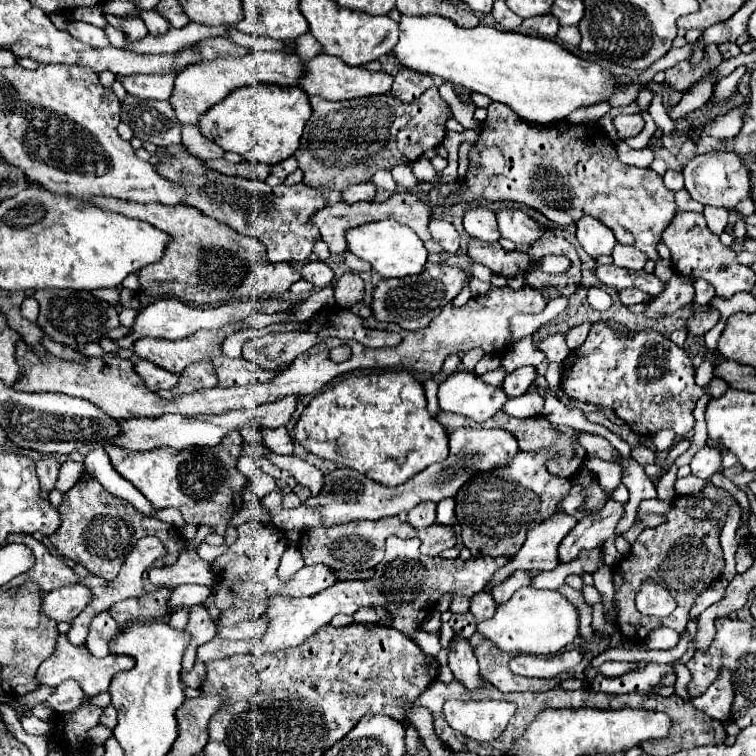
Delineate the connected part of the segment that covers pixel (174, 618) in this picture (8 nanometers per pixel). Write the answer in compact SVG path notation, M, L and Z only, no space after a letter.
M180 606L172 612L170 616L170 622L172 626L186 626L188 624L188 614L190 614L190 608L188 606Z

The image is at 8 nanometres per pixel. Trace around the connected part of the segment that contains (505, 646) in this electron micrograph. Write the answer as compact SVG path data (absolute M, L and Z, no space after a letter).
M520 588L514 596L496 608L490 620L484 620L476 630L496 644L502 652L512 654L558 654L578 636L578 610L556 590Z

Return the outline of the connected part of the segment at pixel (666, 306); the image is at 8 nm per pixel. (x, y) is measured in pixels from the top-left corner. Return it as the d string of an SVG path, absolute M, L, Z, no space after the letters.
M672 276L670 282L666 284L664 292L660 296L656 296L648 308L646 308L646 316L650 318L662 318L668 316L672 312L676 312L678 308L686 306L694 302L694 286L692 280L688 280L686 276Z

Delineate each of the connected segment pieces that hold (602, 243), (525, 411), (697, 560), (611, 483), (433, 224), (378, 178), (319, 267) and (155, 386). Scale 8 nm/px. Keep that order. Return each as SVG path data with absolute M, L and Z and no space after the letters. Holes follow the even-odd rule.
M582 216L578 222L576 222L576 236L578 236L578 242L580 246L592 256L600 256L600 254L610 254L616 240L614 240L614 234L612 230L608 230L600 220L592 218L592 216Z
M532 388L520 398L508 398L508 402L502 406L502 410L516 418L534 418L534 416L540 416L542 404L544 404L544 400L540 398L538 390Z
M706 484L701 490L703 498L696 496L676 496L672 502L672 508L666 516L666 522L662 522L656 528L646 528L638 540L634 542L630 554L614 568L614 588L616 588L616 602L620 606L616 624L620 632L634 644L640 644L640 640L646 638L646 634L654 628L668 626L676 632L684 632L686 622L690 618L692 602L706 590L714 580L722 576L722 546L720 546L720 532L724 528L724 520L728 516L730 507L737 504L730 492L716 488L714 484ZM690 508L702 508L708 512L706 518L696 520L688 516ZM642 580L656 580L660 586L664 586L672 598L676 598L676 610L666 618L656 616L644 616L636 610L634 596L642 586Z
M588 456L584 466L592 472L598 474L598 480L600 480L600 486L604 486L608 492L612 492L620 482L622 482L622 466L620 464L612 464L612 462L602 462L602 460L596 460L594 456Z
M430 220L428 230L432 234L432 240L442 246L442 252L454 254L460 248L458 232L454 230L454 226L450 222L446 222L446 220Z
M378 170L372 177L372 182L377 186L385 190L394 192L397 184L394 182L392 174L389 170Z
M306 262L300 270L302 278L312 282L316 288L324 288L324 286L330 286L334 282L334 272L332 268L326 264L326 262Z
M140 360L134 370L138 372L138 376L144 380L144 384L156 392L160 388L174 388L180 380L180 374L174 374L174 372L168 372L168 370L160 370L160 366L148 362L148 360Z

